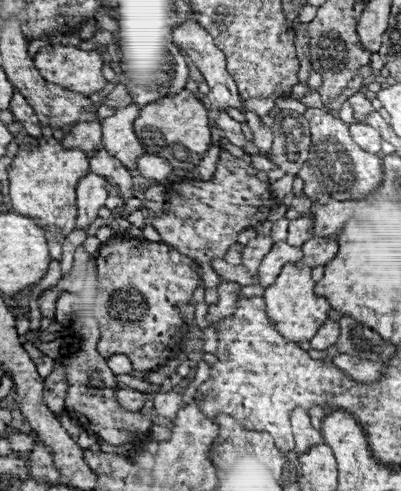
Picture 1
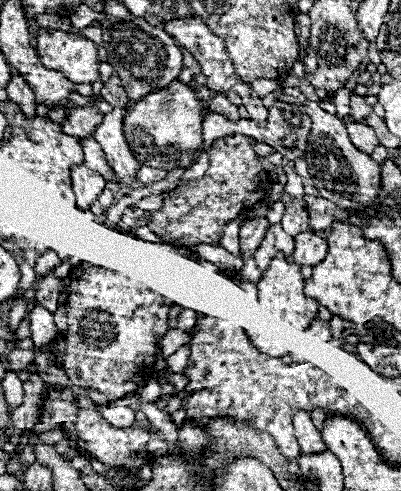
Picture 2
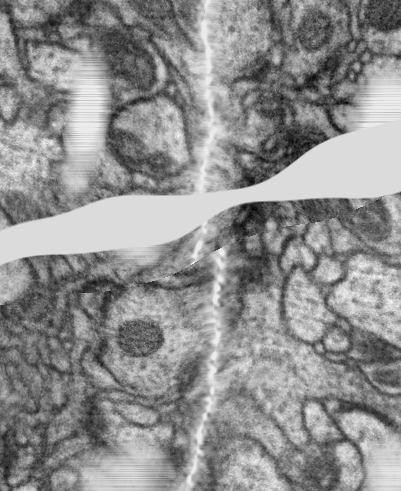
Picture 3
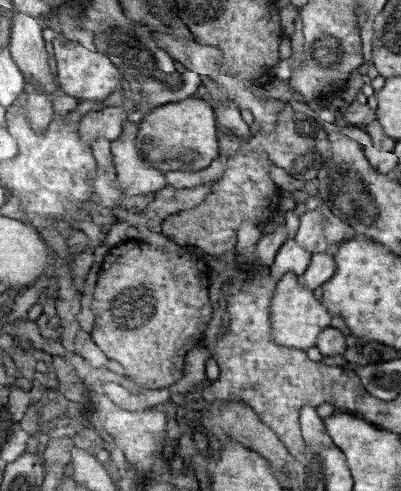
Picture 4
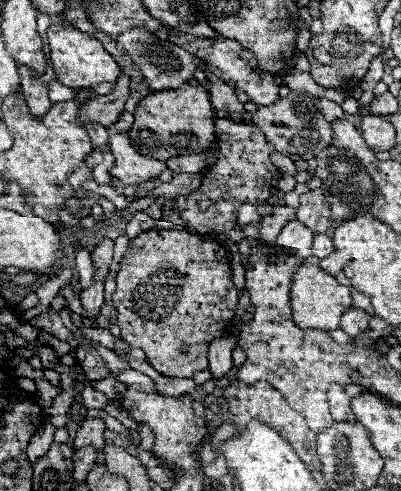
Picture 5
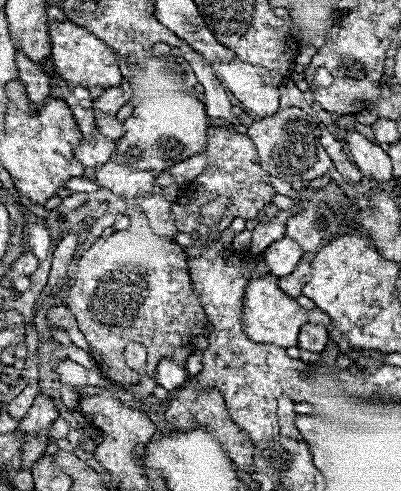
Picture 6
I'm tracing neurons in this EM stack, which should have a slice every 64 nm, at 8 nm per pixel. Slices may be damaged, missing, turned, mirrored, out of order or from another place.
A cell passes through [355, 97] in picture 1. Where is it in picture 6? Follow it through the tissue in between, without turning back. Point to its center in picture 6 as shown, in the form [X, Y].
[386, 132]

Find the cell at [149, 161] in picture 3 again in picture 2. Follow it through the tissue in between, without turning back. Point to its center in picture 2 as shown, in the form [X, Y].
[163, 130]

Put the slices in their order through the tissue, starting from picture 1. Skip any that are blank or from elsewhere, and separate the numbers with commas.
1, 2, 3, 4, 5, 6

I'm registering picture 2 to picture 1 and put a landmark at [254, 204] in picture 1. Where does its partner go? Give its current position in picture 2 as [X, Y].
[249, 185]

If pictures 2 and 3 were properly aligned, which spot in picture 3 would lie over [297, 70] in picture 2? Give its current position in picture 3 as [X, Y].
[276, 63]

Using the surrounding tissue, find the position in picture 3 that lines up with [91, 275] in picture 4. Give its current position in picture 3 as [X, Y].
[97, 301]

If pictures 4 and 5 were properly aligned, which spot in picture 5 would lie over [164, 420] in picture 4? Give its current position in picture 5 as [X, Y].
[191, 408]

